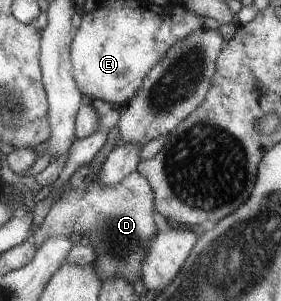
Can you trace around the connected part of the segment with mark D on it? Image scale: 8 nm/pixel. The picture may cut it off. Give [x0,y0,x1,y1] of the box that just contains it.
[31,164,158,284]

